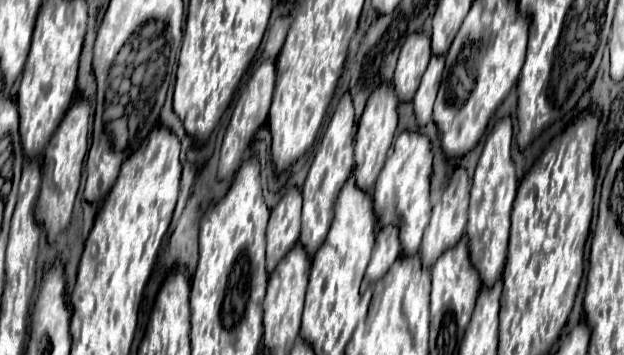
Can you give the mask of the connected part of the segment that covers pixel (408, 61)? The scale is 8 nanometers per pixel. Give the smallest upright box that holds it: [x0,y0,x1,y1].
[394,32,430,102]

